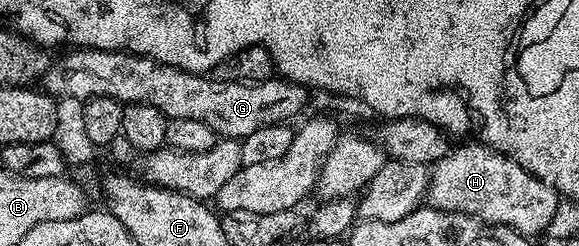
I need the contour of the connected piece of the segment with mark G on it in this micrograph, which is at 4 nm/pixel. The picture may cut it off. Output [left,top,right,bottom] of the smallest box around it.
[43,48,307,142]

